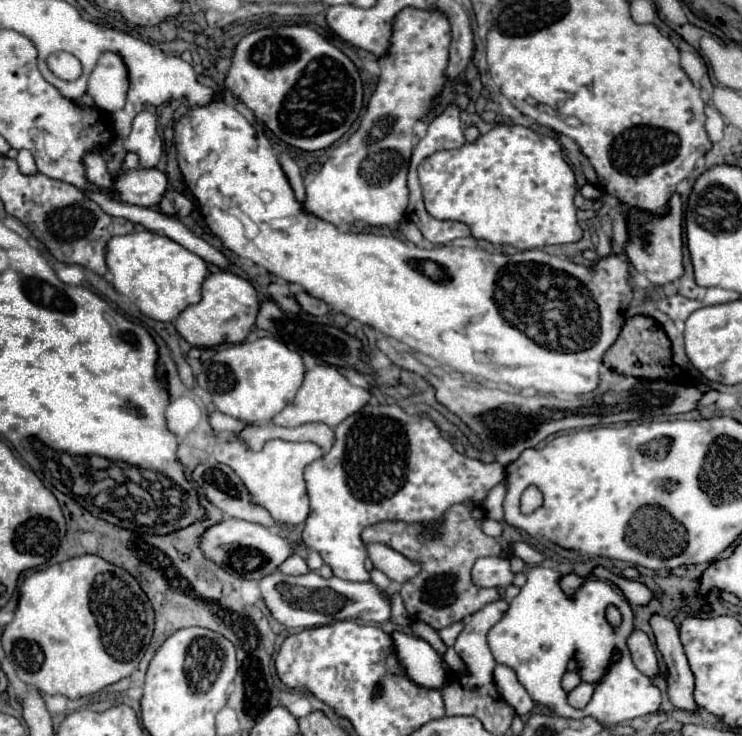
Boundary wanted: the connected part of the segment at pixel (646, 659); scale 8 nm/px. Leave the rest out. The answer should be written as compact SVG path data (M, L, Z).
M633 631L631 637L627 639L627 647L631 651L631 657L633 657L633 663L635 667L647 675L647 677L657 677L661 673L661 667L657 663L657 657L655 657L655 651L653 651L653 645L649 641L649 637L643 633L643 631Z

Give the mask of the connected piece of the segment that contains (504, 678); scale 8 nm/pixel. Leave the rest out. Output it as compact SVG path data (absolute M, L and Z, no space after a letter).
M497 665L493 671L493 681L499 691L499 695L515 709L517 715L529 715L533 709L533 699L525 691L525 687L519 683L515 671L507 665Z

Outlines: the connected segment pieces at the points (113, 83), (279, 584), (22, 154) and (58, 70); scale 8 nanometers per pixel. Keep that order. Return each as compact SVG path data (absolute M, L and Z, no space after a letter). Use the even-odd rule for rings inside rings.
M107 51L99 57L93 73L89 75L87 95L97 107L113 113L125 107L129 91L129 71L121 55Z
M271 573L257 581L261 589L261 597L271 611L273 619L283 623L285 627L295 629L309 629L319 625L329 625L335 621L345 619L363 619L373 623L389 621L391 607L389 601L383 597L377 585L373 583L353 583L339 577L323 579L319 573L305 573L305 575L283 575L283 573Z
M21 149L21 151L19 151L19 155L17 155L17 163L19 163L19 169L21 169L23 173L27 173L27 175L33 175L33 173L37 173L35 159L33 159L31 151L27 151L27 149Z
M53 53L47 59L49 69L61 79L77 79L81 75L81 63L71 53Z

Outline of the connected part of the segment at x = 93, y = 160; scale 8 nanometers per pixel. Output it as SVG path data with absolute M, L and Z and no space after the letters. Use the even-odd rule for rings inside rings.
M97 151L93 153L87 153L83 157L83 163L85 163L85 171L87 171L87 179L91 179L95 185L99 187L111 187L111 175L107 171L107 163L103 159L103 155L99 155Z

